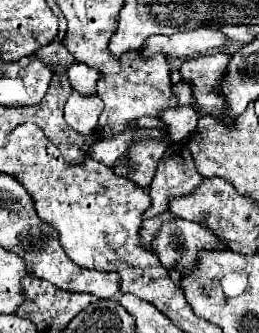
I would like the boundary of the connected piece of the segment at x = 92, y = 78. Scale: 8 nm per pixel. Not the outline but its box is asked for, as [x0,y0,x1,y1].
[68,62,98,94]

